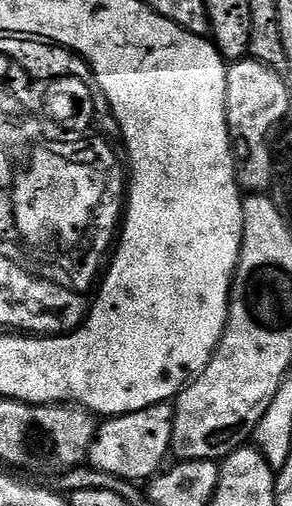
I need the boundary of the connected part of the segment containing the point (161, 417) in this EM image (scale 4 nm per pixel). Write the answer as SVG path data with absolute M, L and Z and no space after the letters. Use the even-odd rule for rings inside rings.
M171 403L155 404L137 412L128 412L124 416L113 416L105 419L97 427L96 437L88 451L87 463L99 472L114 474L123 480L147 482L165 467L164 459L169 459L172 451L172 435L174 434L174 418L176 409Z

